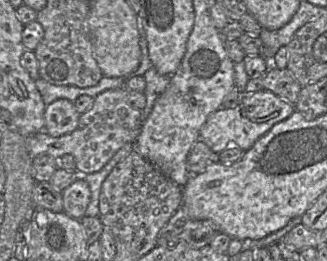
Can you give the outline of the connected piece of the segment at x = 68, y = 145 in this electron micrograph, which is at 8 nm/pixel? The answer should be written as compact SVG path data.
M125 83L118 89L106 90L98 94L94 98L93 105L85 113L79 117L77 128L71 133L60 137L53 137L45 131L37 132L34 135L28 136L28 150L32 157L46 154L60 158L65 154L72 155L76 160L76 170L85 174L90 174L100 171L104 165L115 155L115 153L127 143L135 143L142 128L142 110L132 108L125 97Z

